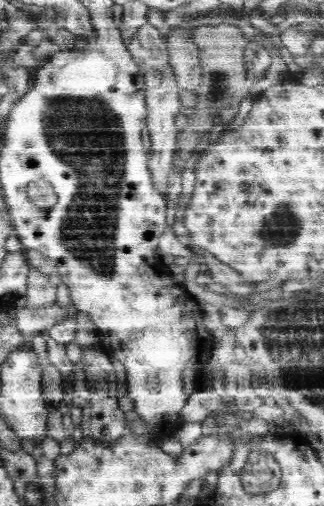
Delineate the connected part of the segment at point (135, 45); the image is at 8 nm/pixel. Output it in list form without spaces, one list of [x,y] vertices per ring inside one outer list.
[[[150,23],[142,24],[127,44],[134,61],[138,65],[144,79],[145,106],[147,109],[145,124],[150,132],[150,151],[145,152],[146,165],[152,188],[162,197],[168,194],[170,170],[173,168],[175,150],[177,149],[176,136],[179,132],[175,126],[175,117],[180,114],[181,108],[178,92],[179,86],[169,65],[167,41],[165,33]]]

